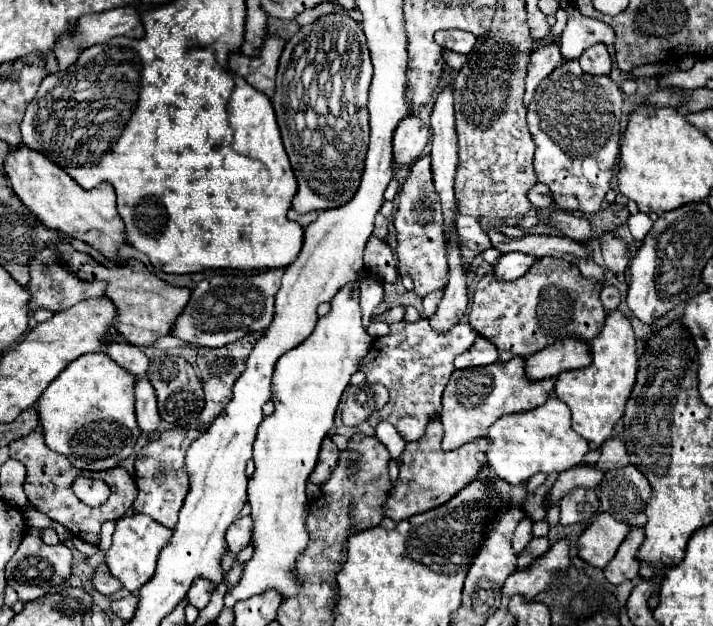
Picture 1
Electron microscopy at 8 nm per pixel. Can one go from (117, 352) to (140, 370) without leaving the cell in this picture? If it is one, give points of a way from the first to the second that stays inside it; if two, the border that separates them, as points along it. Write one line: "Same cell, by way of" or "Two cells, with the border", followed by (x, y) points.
Same cell, by way of (138, 358)

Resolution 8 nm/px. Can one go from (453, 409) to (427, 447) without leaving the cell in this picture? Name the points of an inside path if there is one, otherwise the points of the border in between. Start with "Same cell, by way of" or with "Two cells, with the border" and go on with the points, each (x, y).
Two cells, with the border (439, 417), (439, 421), (443, 426), (441, 447), (445, 451), (455, 450), (468, 442), (486, 437)

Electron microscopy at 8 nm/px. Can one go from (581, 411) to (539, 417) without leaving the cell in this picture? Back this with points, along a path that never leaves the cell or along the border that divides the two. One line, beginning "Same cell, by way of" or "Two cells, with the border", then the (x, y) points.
Two cells, with the border (554, 394), (562, 402), (565, 402), (568, 405), (568, 408), (571, 410), (572, 428), (578, 434), (580, 434), (582, 438), (585, 438), (592, 448)

